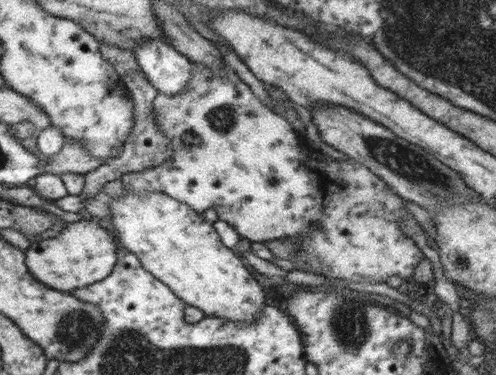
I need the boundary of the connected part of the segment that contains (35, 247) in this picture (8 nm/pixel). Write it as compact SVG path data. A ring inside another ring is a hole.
M83 219L67 224L64 231L52 239L45 238L31 244L26 250L26 263L34 279L41 280L46 287L70 293L77 289L105 281L118 262L115 238L98 224Z

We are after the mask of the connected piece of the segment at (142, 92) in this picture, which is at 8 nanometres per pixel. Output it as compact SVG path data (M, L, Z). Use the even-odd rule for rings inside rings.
M131 72L128 76L124 77L124 84L128 86L128 90L132 93L133 127L125 140L122 152L120 156L113 158L109 163L101 164L96 170L89 172L87 175L88 179L80 194L68 194L65 197L55 200L53 203L59 209L62 209L62 211L77 213L86 204L86 200L93 194L100 192L107 182L120 179L127 172L140 172L141 170L158 166L173 157L173 144L171 140L165 135L165 132L162 132L157 127L154 120L153 102L159 90L156 90L152 86L152 83L145 77L143 72Z

